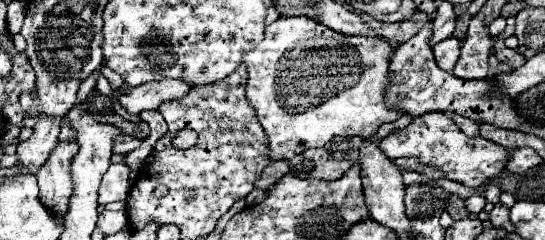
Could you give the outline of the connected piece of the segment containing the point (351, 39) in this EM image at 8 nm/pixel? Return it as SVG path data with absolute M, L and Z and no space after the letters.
M281 16L277 18L273 24L267 26L265 30L265 40L251 52L247 52L243 56L243 62L247 66L247 72L249 72L249 78L247 78L247 98L249 102L253 104L255 112L257 112L257 118L263 126L263 130L267 132L267 140L269 140L269 156L273 160L291 160L295 158L297 154L301 154L303 150L307 148L319 148L323 144L327 144L333 136L361 136L361 138L373 138L377 128L385 122L395 122L399 116L401 116L401 110L395 110L395 108L389 108L387 106L387 88L391 86L389 82L389 62L391 62L391 56L393 56L393 50L395 46L391 42L387 42L385 38L379 38L379 36L371 36L371 38L363 38L363 36L345 36L345 34L335 34L335 30L327 28L325 24L309 18L309 16Z

